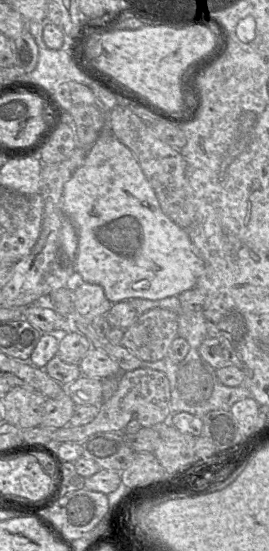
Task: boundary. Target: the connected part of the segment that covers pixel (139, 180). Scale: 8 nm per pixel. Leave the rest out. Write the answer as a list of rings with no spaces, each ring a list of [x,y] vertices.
[[[108,113],[106,127],[88,148],[84,164],[64,186],[63,210],[78,238],[76,272],[83,281],[100,285],[112,304],[136,298],[164,299],[178,296],[196,286],[203,272],[203,261],[195,253],[186,230],[161,210],[157,196],[133,152],[108,128]]]

